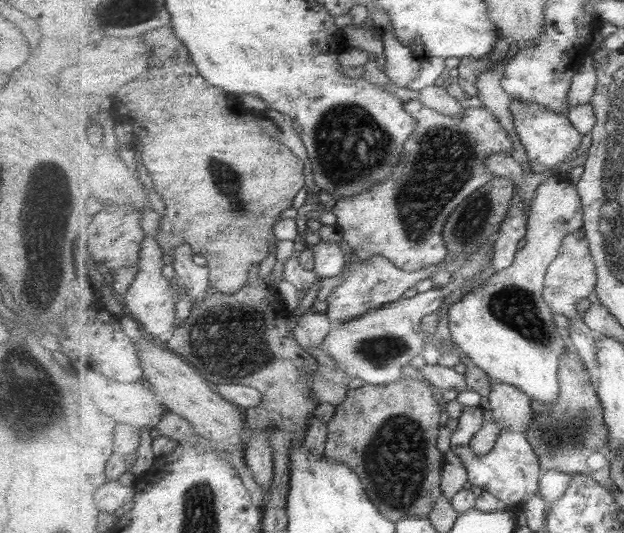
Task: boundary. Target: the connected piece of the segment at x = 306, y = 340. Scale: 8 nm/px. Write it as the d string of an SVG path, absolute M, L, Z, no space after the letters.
M311 306L297 320L293 331L297 342L305 350L309 350L309 348L320 348L334 325L335 323L328 317L327 313L317 313Z

